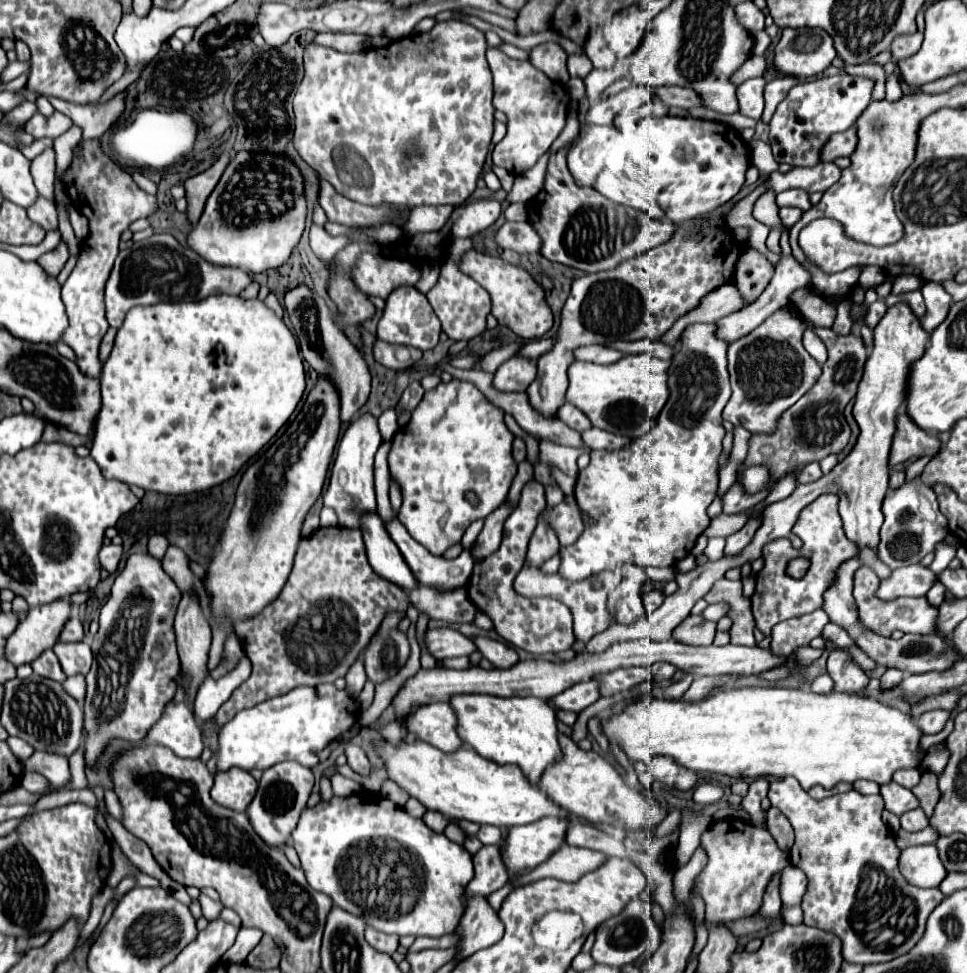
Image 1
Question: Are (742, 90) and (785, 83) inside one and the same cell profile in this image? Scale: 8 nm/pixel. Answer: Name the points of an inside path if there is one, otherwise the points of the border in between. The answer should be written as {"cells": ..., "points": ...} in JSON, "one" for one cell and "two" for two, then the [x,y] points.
{"cells":"two","points":[[761,120],[765,106],[764,90],[766,87],[766,83]]}

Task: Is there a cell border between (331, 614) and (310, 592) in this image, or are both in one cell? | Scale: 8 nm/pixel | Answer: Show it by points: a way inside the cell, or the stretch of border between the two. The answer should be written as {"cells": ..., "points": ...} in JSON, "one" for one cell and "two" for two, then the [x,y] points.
{"cells":"one","points":[[323,601]]}

